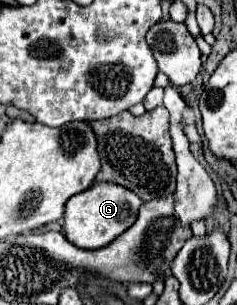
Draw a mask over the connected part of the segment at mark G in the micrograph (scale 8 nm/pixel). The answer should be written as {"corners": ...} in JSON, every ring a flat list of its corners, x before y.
{"corners":[[95,182,85,192,79,192,67,200,63,216,65,218,63,234,77,248,91,248,91,250,103,248,117,236,121,236,129,226,133,226,133,222,137,220,139,206,141,200,131,190,109,182]]}

